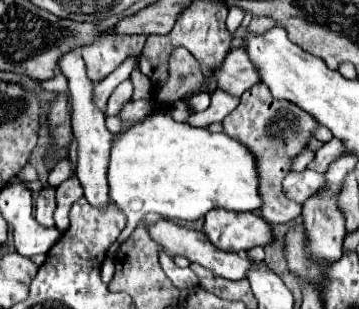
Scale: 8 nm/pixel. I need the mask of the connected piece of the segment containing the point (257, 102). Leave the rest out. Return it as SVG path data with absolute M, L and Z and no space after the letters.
M257 83L251 89L247 89L241 95L237 109L233 109L223 119L223 133L243 143L255 155L259 191L263 199L261 213L267 221L287 223L302 212L302 205L291 201L283 193L282 181L285 173L291 169L293 159L307 147L307 141L313 137L313 131L317 127L319 123L313 115L289 101L275 99L265 83Z

